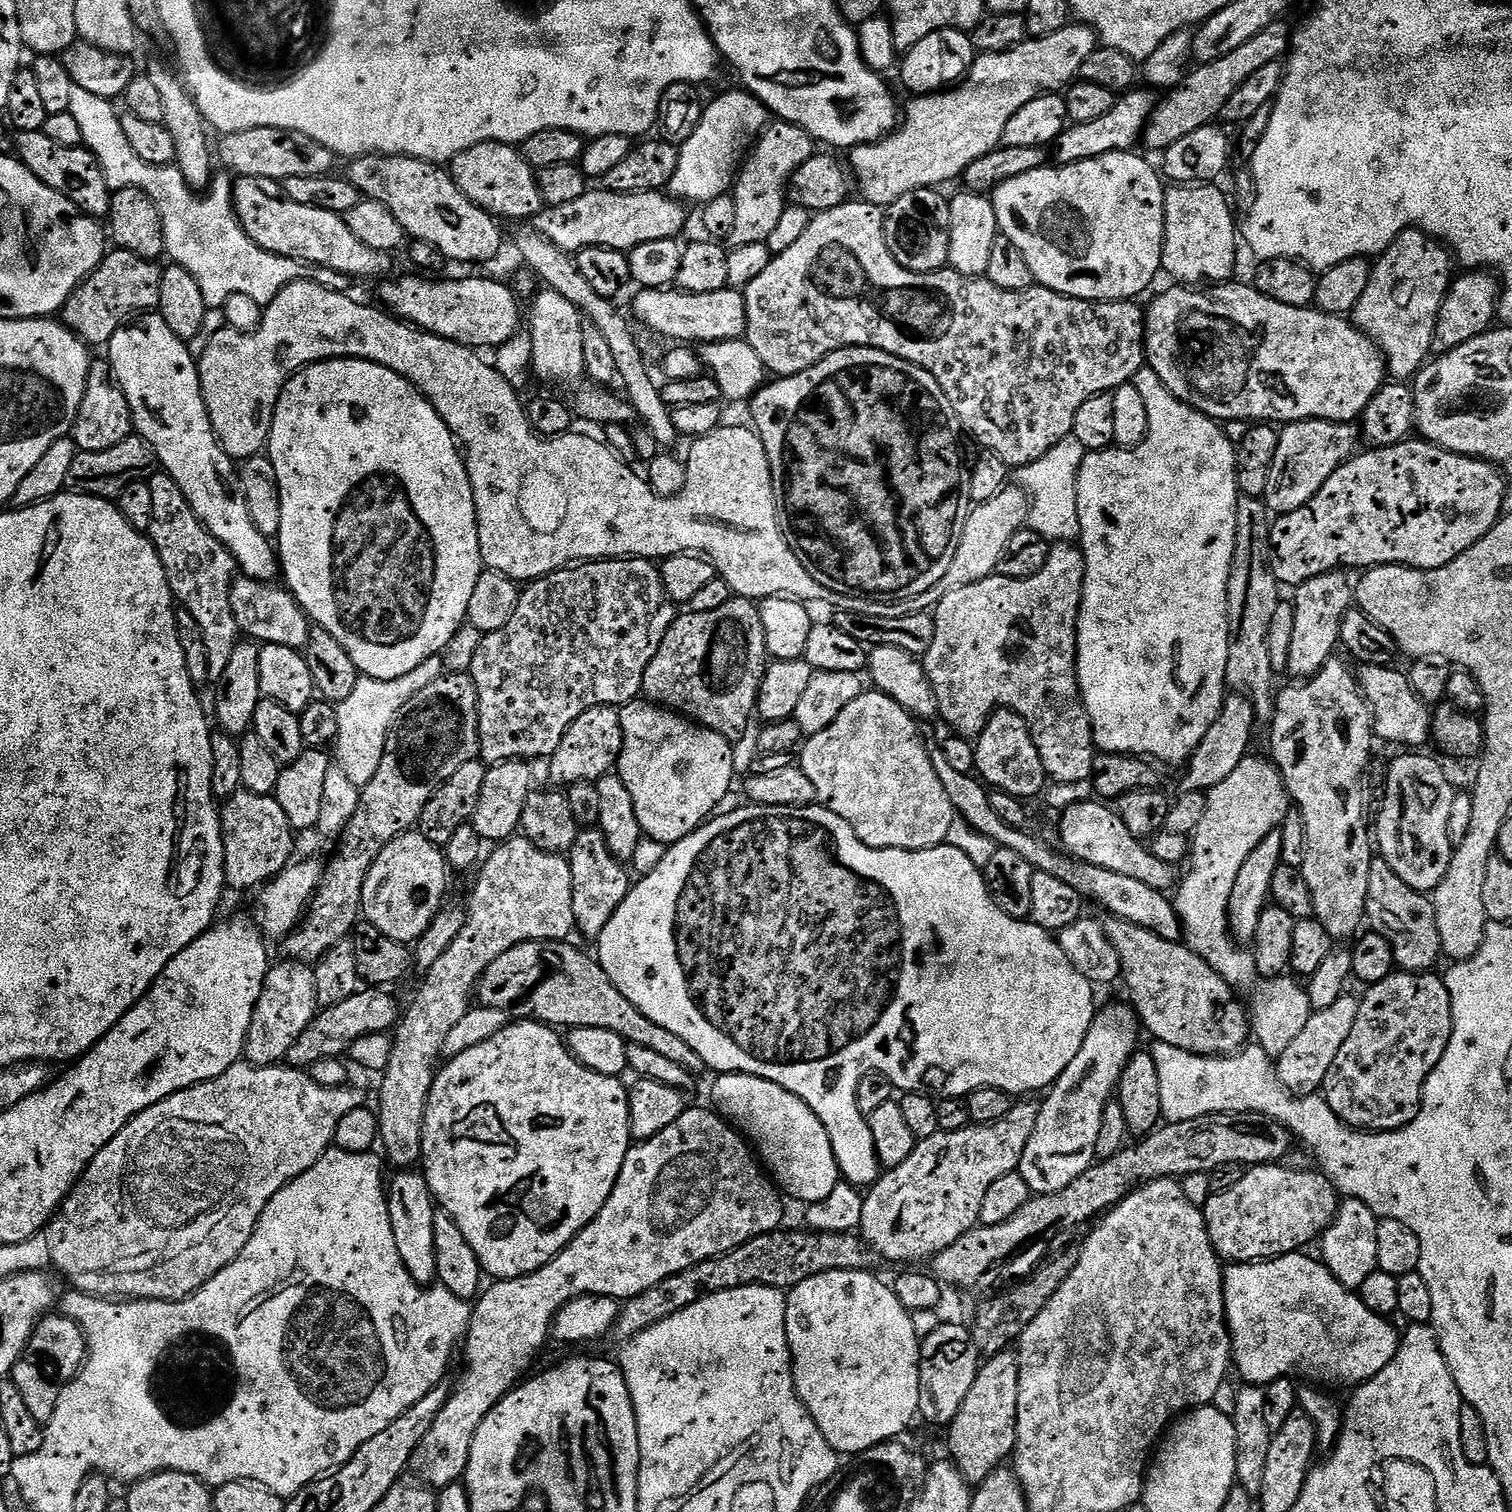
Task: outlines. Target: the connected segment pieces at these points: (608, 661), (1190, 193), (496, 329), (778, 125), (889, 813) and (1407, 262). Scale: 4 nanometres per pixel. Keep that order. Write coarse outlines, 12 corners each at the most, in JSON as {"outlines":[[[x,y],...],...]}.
{"outlines":[[[643,558],[531,581],[483,633],[479,759],[631,704],[677,605]],[[1220,186],[1164,194],[1165,273],[1233,279],[1238,220]],[[385,279],[379,303],[431,336],[495,350],[522,328],[500,280]],[[777,119],[734,181],[732,248],[767,244],[812,135]],[[864,690],[798,766],[871,848],[958,819],[912,713]],[[1406,229],[1372,264],[1350,320],[1387,371],[1429,359],[1451,251]]]}

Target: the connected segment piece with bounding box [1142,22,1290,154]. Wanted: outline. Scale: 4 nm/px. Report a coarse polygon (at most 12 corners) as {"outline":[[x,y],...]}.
{"outline":[[1281,22],[1193,67],[1142,137],[1162,154],[1219,121],[1230,96],[1289,51]]}

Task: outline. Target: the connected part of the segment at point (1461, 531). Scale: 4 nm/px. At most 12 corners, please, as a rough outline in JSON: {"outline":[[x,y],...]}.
{"outline":[[1409,438],[1273,519],[1272,573],[1454,562],[1505,511],[1495,464]]}

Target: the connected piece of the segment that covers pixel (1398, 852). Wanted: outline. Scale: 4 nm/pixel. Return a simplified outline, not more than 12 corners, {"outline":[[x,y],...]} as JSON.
{"outline":[[1400,756],[1374,820],[1379,855],[1421,894],[1446,878],[1456,792]]}

